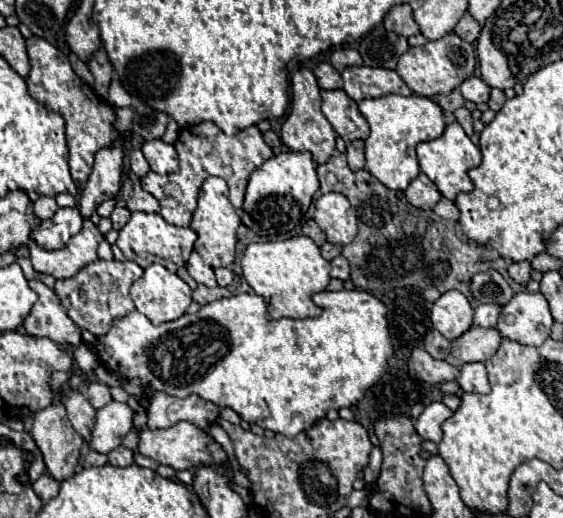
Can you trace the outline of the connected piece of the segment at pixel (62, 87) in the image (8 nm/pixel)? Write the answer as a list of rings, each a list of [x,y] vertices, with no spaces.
[[[37,36],[27,40],[27,52],[31,60],[31,72],[27,78],[29,94],[37,102],[41,102],[45,108],[59,112],[65,118],[65,126],[67,126],[65,136],[67,136],[67,146],[69,146],[71,176],[75,180],[87,180],[91,166],[93,166],[95,152],[109,146],[115,140],[115,132],[111,128],[111,122],[115,120],[113,108],[85,92],[91,88],[83,84],[83,80],[71,70],[67,56],[55,46],[51,46],[47,40],[37,38]]]

